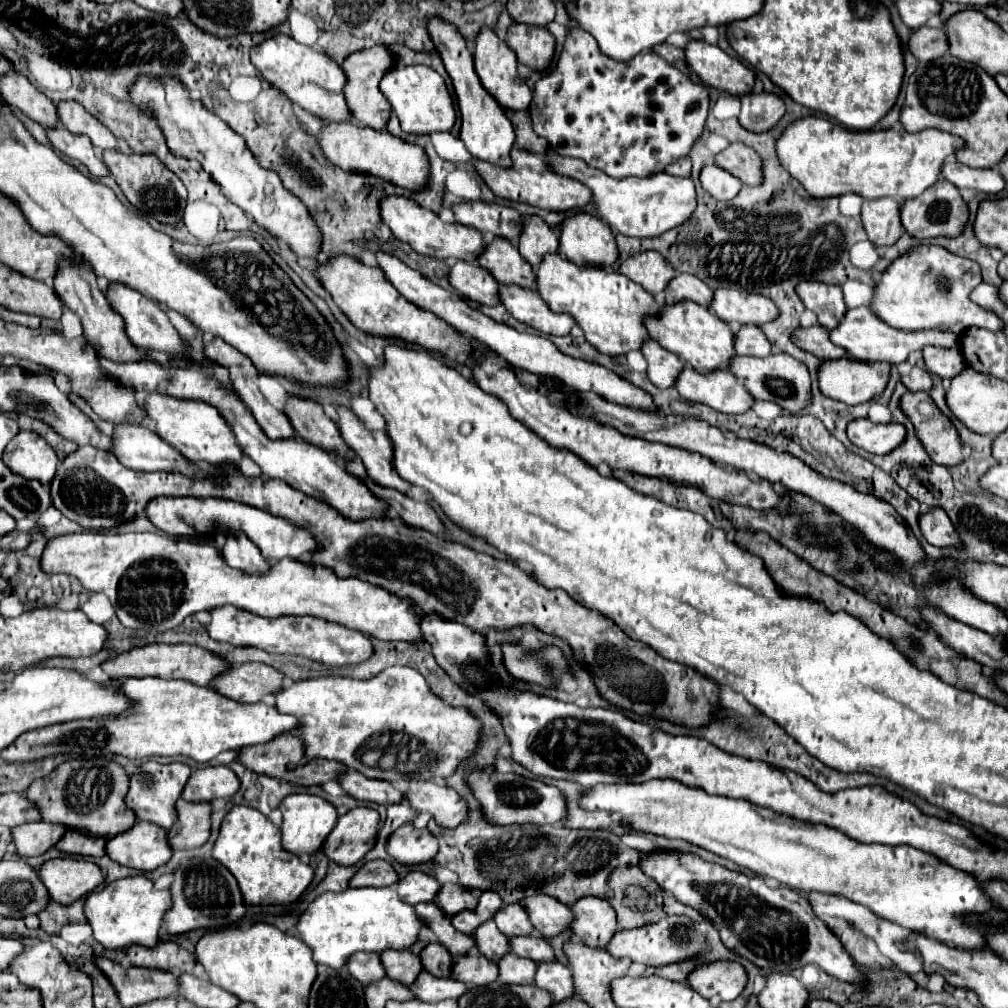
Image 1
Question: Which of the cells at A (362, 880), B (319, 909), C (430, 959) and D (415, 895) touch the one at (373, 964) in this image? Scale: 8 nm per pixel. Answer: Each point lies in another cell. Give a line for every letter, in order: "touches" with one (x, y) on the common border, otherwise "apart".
A: apart
B: touches (358, 952)
C: apart
D: apart

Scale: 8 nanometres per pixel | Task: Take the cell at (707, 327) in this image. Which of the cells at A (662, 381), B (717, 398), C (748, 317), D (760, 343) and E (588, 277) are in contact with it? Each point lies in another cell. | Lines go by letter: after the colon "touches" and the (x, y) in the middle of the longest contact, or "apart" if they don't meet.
A: touches (667, 349)
B: touches (701, 371)
C: touches (719, 317)
D: touches (734, 341)
E: touches (646, 316)

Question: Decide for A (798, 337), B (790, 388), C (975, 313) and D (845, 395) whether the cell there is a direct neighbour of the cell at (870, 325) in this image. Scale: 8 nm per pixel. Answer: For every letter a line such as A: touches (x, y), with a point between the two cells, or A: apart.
A: touches (836, 344)
B: apart
C: touches (909, 330)
D: touches (861, 360)

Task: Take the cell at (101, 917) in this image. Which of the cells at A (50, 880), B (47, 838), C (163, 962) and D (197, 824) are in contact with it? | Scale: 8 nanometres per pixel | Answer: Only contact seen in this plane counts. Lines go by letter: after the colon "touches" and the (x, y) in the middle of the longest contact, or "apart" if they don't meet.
A: touches (94, 890)
B: apart
C: touches (141, 944)
D: apart

